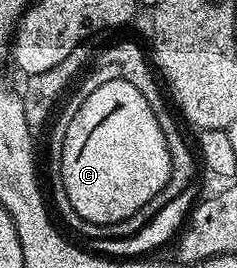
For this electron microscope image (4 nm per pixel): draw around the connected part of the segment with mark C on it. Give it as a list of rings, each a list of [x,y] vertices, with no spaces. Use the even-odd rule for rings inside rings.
[[[113,78],[95,87],[68,120],[64,145],[60,148],[60,180],[64,183],[64,196],[69,206],[81,216],[84,224],[117,224],[142,210],[142,206],[166,186],[172,169],[170,154],[162,126],[158,126],[158,118],[154,118],[154,110],[150,110],[146,98],[142,98],[130,82]]]

